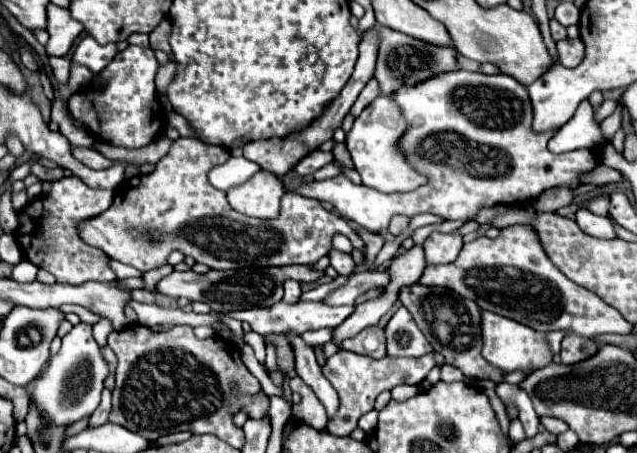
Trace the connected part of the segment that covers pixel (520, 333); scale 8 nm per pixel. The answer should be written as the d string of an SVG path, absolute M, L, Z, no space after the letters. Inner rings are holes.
M482 312L482 356L500 370L536 370L552 362L552 350L546 334L536 332L520 322L508 320L494 312Z

